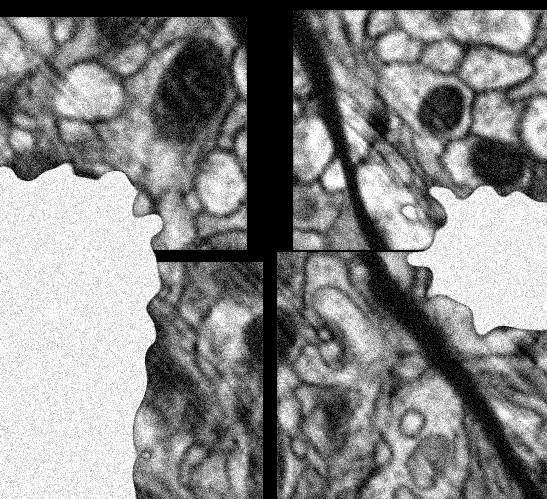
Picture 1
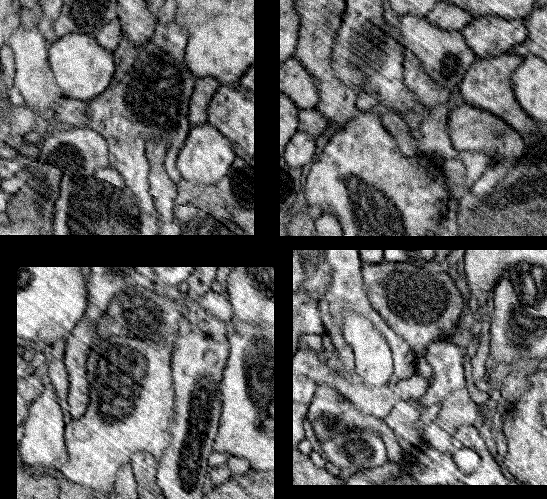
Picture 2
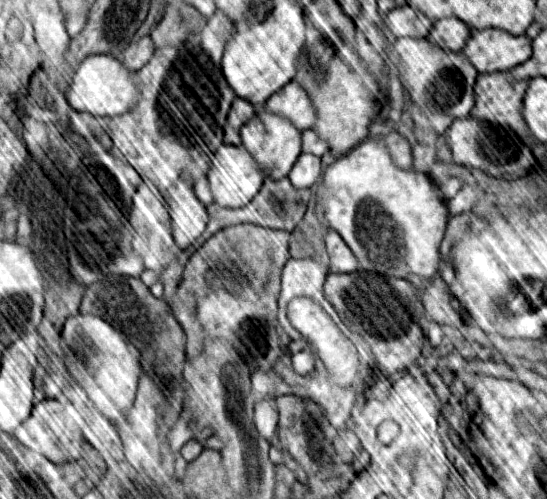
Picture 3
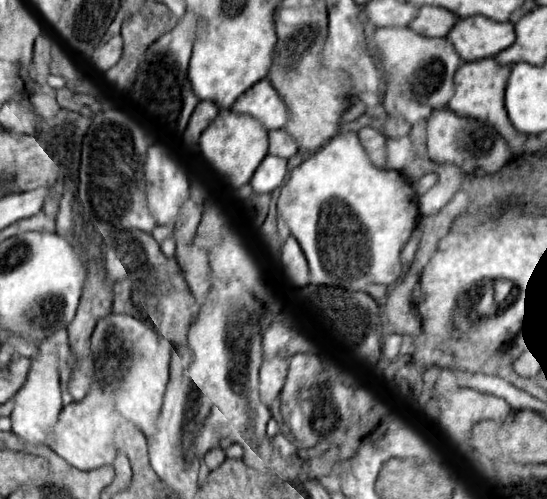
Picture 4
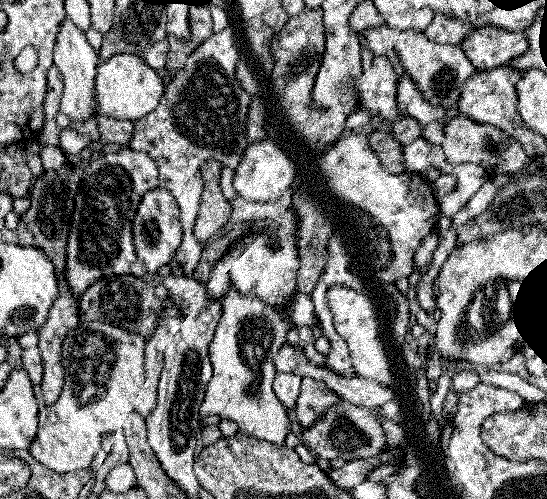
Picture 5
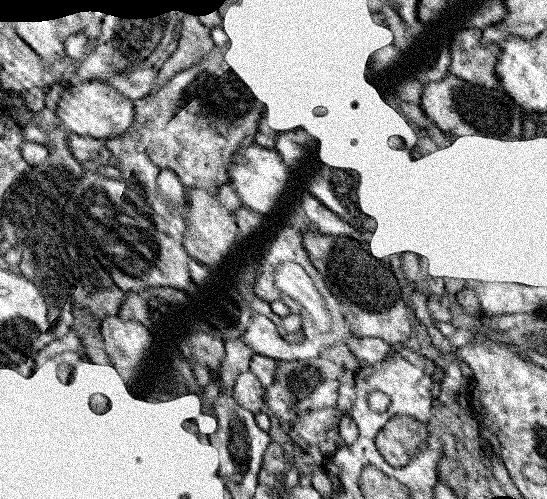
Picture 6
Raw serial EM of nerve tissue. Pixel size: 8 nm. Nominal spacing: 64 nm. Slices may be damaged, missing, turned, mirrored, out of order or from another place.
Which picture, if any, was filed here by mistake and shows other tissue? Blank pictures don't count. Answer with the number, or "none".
none

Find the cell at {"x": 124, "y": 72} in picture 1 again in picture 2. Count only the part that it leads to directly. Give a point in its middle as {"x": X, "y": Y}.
{"x": 109, "y": 38}

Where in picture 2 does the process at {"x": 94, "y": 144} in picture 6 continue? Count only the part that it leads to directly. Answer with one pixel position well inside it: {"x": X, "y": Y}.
{"x": 73, "y": 113}

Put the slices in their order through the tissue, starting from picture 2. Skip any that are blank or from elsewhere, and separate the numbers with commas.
2, 5, 4, 3, 1, 6

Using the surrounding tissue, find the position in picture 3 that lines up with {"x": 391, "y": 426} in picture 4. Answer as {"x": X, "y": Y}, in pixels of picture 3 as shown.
{"x": 381, "y": 466}

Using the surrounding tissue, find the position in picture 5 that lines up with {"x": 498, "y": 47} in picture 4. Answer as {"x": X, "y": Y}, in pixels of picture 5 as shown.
{"x": 508, "y": 56}

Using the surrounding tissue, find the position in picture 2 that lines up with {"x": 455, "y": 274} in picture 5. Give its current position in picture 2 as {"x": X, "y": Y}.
{"x": 478, "y": 256}

